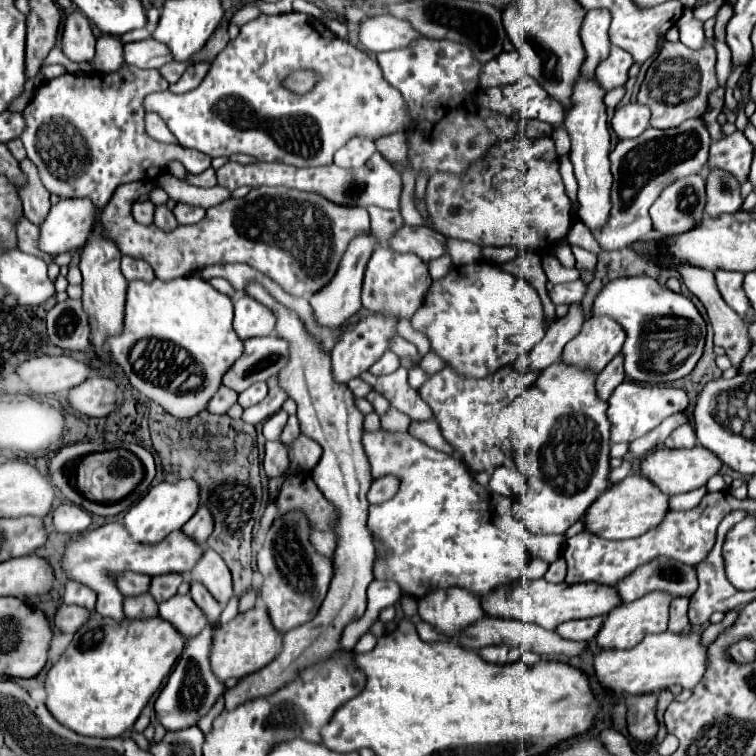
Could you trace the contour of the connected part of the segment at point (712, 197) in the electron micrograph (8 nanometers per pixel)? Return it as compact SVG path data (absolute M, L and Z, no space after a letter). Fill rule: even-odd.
M711 168L707 174L707 214L719 218L721 214L735 214L743 206L741 184L727 170Z

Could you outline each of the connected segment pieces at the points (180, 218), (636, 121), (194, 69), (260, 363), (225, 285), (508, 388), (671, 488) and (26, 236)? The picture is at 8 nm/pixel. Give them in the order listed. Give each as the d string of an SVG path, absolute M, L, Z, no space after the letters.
M177 202L177 206L173 210L175 210L175 218L179 224L195 224L205 216L205 208L185 204L185 202Z
M629 102L615 110L611 118L611 128L617 138L637 138L643 130L650 127L651 112L639 102Z
M209 60L195 62L193 66L189 66L189 68L183 72L183 76L179 78L179 82L171 84L171 88L169 88L169 90L171 90L171 92L181 94L181 92L187 92L187 90L197 88L197 86L203 82L203 78L205 78L205 74L207 74L209 66L211 66L211 62L209 62Z
M275 334L247 338L243 344L243 356L223 374L223 384L235 392L275 376L287 362L287 342L275 338Z
M211 278L209 280L209 284L215 288L215 290L219 290L219 292L223 292L223 294L227 294L229 298L235 298L235 288L225 280L225 278Z
M511 364L499 368L493 376L487 378L463 376L457 370L451 370L451 366L445 366L441 372L433 374L421 386L419 396L431 406L443 436L447 438L449 444L455 446L465 466L469 466L469 470L479 472L487 468L497 468L505 462L505 452L501 450L501 442L497 442L495 436L489 432L489 424L491 420L497 418L497 414L505 404L511 404L525 390L527 390L525 374L513 368Z
M703 446L681 448L681 450L661 448L653 454L649 454L647 458L643 458L643 462L641 462L641 474L651 478L651 482L655 482L669 496L681 494L681 492L691 492L691 490L705 486L709 482L709 478L713 478L715 474L721 472L721 468L723 468L723 462L719 462L717 454L713 454L711 450L707 450Z
M25 214L19 216L19 222L17 222L17 246L23 250L23 252L31 252L35 256L41 256L45 260L53 258L53 256L45 256L45 254L39 254L39 250L35 250L35 238L37 238L37 228L35 224L31 224Z

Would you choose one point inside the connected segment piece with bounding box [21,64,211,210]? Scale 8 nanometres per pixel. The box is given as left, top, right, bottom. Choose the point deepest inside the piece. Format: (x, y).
(86, 135)

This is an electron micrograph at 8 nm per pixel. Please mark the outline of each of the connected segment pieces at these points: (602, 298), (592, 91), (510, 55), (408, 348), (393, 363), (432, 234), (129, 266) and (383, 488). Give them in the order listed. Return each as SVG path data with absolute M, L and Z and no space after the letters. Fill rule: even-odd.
M649 276L617 278L597 294L591 314L613 318L627 334L623 344L625 374L635 382L665 384L687 376L703 354L705 322L695 304L683 294L657 284Z
M579 76L573 92L573 108L565 118L567 132L571 136L571 162L575 166L575 178L579 182L579 220L591 230L599 230L607 226L611 216L611 162L609 162L609 130L607 130L607 114L603 104L605 92L599 88L597 80L587 80Z
M503 52L499 58L493 58L491 62L483 64L483 74L481 74L481 88L491 88L491 86L509 86L525 76L525 64L519 60L519 54L513 52Z
M395 336L395 342L391 342L391 350L393 350L399 358L409 358L411 364L417 364L417 362L421 360L421 354L417 352L417 348L415 348L411 342L403 340L401 336Z
M389 350L387 354L383 354L383 358L379 360L379 362L375 362L373 366L371 366L371 374L375 374L375 376L383 376L383 374L391 374L391 372L395 372L397 368L399 368L401 364L399 364L399 358Z
M403 226L391 240L391 248L395 252L411 252L427 264L435 258L447 256L447 238L429 226Z
M123 256L121 258L121 272L127 280L151 280L155 278L151 266L147 266L147 262L143 260L135 260L135 258L129 258L129 256Z
M377 478L373 480L369 492L367 492L367 500L369 504L381 504L387 502L399 488L399 480L395 478Z

